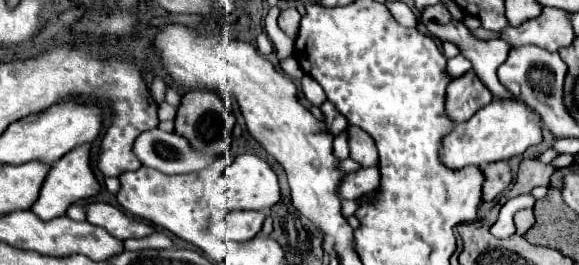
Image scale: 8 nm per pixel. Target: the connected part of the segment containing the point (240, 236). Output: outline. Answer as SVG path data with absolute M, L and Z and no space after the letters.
M234 210L232 214L228 214L224 220L214 222L210 226L210 234L224 238L224 240L248 240L254 238L262 224L264 224L266 212L256 212L256 210Z

